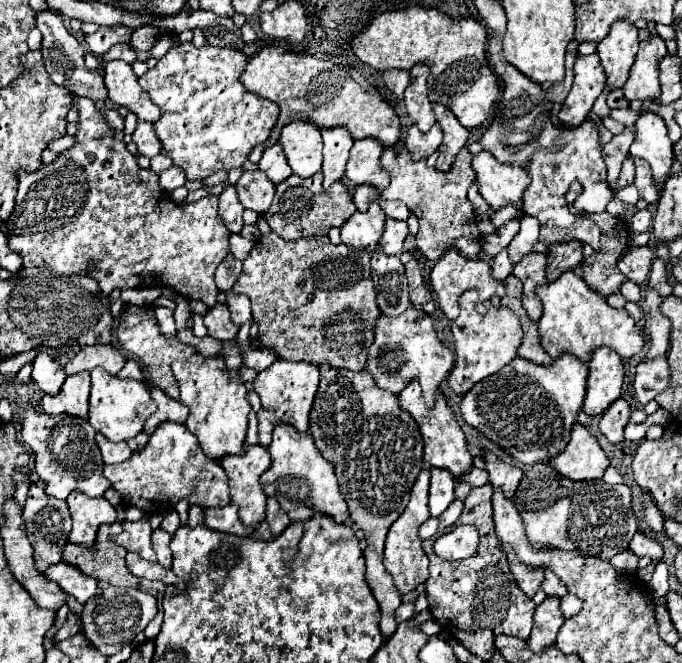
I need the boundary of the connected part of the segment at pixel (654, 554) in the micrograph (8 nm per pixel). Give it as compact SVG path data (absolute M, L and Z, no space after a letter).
M637 532L637 534L633 536L633 540L629 542L629 550L631 550L635 556L639 556L639 558L649 556L653 562L659 562L661 556L663 556L663 548L659 546L659 542L651 540L649 536L645 536L645 534L641 534L641 532Z

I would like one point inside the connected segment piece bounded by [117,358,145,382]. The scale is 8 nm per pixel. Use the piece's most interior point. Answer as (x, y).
(131, 370)

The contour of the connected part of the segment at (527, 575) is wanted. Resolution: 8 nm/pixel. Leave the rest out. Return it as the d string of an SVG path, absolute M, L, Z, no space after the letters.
M509 564L509 568L511 568L511 574L515 576L515 582L519 584L519 588L531 598L543 582L543 570L531 568L527 564Z

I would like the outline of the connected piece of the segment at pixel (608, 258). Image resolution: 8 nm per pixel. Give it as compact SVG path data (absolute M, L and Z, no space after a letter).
M583 212L583 214L601 228L601 246L591 256L583 258L579 266L581 276L591 288L595 288L603 296L617 294L621 284L627 280L619 272L617 260L629 246L629 230L621 220L613 218L609 212L601 214Z

